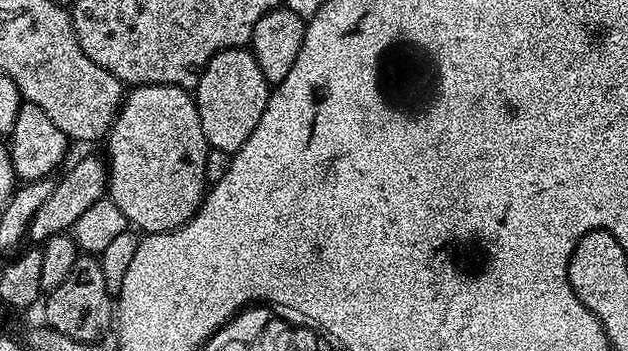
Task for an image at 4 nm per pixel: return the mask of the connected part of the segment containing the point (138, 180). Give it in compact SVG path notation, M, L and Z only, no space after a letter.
M153 84L126 91L115 122L107 131L106 157L109 159L107 194L126 216L128 223L143 234L163 234L184 226L199 211L209 183L205 176L205 160L209 149L205 132L201 132L201 116L195 107L192 91L179 86Z

